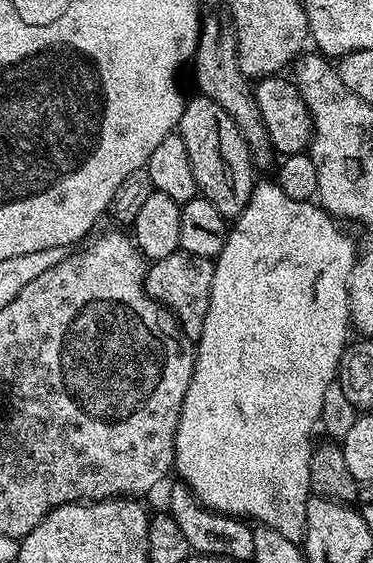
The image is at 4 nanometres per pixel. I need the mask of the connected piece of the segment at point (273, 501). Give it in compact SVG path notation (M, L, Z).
M278 181L254 183L251 199L245 204L245 208L240 212L238 218L234 219L235 226L226 231L223 239L223 247L218 258L214 259L215 271L213 272L213 284L211 285L211 295L209 296L209 312L205 312L205 328L201 332L201 336L197 340L197 353L195 354L195 367L193 368L193 376L189 380L189 388L185 392L185 400L181 404L181 416L177 424L177 436L175 437L175 465L174 473L180 474L182 485L188 486L190 490L199 497L199 503L209 507L211 510L216 510L219 514L229 514L232 518L241 518L244 520L252 520L256 523L273 528L277 532L281 532L281 536L285 536L285 540L299 544L302 543L305 536L305 520L307 519L307 503L311 501L313 495L311 492L311 481L309 480L309 464L311 463L311 451L313 449L313 441L311 442L311 429L320 425L322 400L325 397L325 390L336 381L339 372L339 361L343 355L343 350L349 345L349 337L347 338L347 330L349 331L349 315L347 313L347 281L355 267L355 259L357 257L357 242L350 238L345 231L342 230L340 223L332 218L322 206L314 201L302 202L301 200L289 200L289 196L285 196L279 190Z

